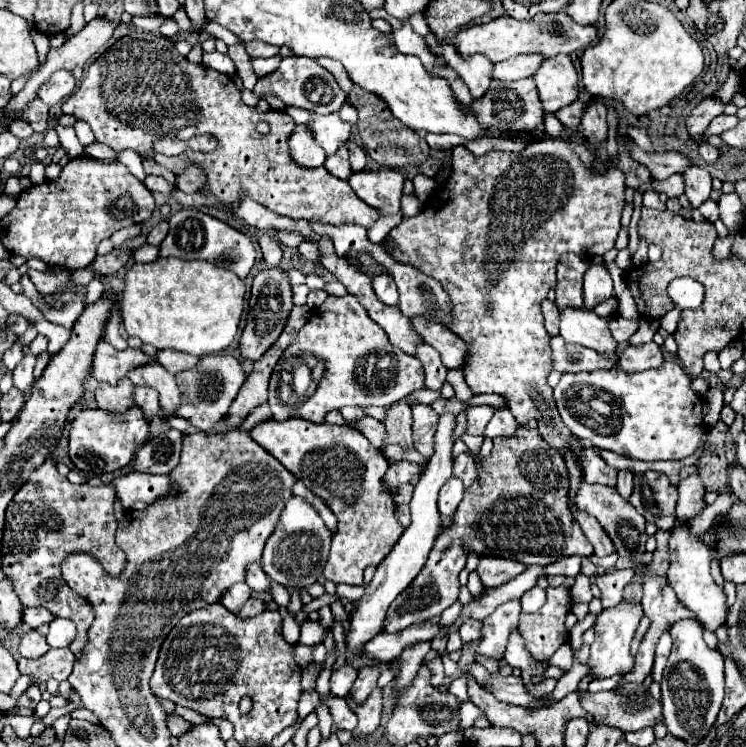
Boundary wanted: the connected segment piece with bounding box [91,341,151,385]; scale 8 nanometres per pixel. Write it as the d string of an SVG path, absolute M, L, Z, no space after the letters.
M101 341L95 349L95 357L91 363L91 377L113 385L121 377L125 377L129 369L145 365L147 361L151 361L151 357L145 355L141 349L127 347L123 351L117 351L107 341Z

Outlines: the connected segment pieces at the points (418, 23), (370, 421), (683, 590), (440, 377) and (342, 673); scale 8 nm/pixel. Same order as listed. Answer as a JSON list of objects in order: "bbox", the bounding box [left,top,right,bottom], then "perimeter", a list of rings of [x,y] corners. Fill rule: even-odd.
[{"bbox":[409,13,431,37],"perimeter":[[[415,13],[415,15],[409,19],[409,23],[411,23],[411,27],[413,27],[419,35],[423,35],[423,37],[431,33],[431,29],[427,27],[427,23],[425,23],[425,19],[423,19],[421,13]]]},{"bbox":[355,417,387,449],"perimeter":[[[363,417],[361,421],[355,421],[355,425],[357,425],[357,427],[363,431],[363,435],[371,441],[371,445],[375,445],[377,449],[383,445],[387,431],[385,431],[385,427],[381,425],[381,421],[377,421],[377,419],[373,419],[373,417]]]},{"bbox":[667,523,727,631],"perimeter":[[[675,523],[671,539],[669,539],[669,571],[667,571],[667,583],[673,587],[679,603],[691,611],[697,613],[697,617],[705,623],[709,631],[715,631],[719,625],[725,625],[727,607],[725,607],[725,593],[719,585],[715,585],[711,573],[709,573],[709,561],[711,553],[705,545],[701,545],[701,537],[693,537],[689,531],[689,523]]]},{"bbox":[415,343,447,387],"perimeter":[[[419,343],[415,349],[415,355],[425,367],[425,387],[441,387],[445,383],[447,367],[443,367],[439,353],[431,345]]]},{"bbox":[331,663,359,697],"perimeter":[[[345,663],[341,669],[331,673],[331,693],[335,693],[337,697],[347,697],[347,693],[353,687],[353,681],[357,679],[359,669],[355,669],[353,665]]]}]

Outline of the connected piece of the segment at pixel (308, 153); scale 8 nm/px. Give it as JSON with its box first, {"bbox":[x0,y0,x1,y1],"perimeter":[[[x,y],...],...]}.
{"bbox":[289,125,327,169],"perimeter":[[[307,125],[295,127],[295,131],[289,139],[289,155],[291,155],[291,159],[295,159],[295,163],[299,163],[301,167],[307,167],[307,169],[321,167],[327,157],[325,151],[315,145],[315,139]]]}

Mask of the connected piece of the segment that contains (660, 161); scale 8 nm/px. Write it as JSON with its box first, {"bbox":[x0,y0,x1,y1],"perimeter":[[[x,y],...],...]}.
{"bbox":[629,143,691,179],"perimeter":[[[629,143],[629,153],[631,157],[645,165],[651,171],[653,179],[667,179],[673,173],[683,173],[687,171],[687,167],[691,167],[689,157],[681,155],[681,153],[645,153],[641,151],[635,143]]]}

